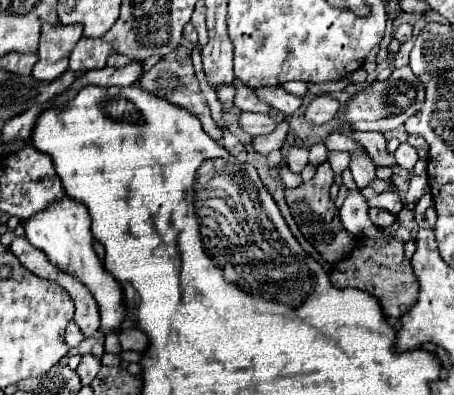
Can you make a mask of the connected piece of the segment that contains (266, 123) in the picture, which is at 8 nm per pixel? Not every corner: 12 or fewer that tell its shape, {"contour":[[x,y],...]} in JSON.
{"contour":[[239,113],[237,123],[249,135],[273,131],[265,113]]}

